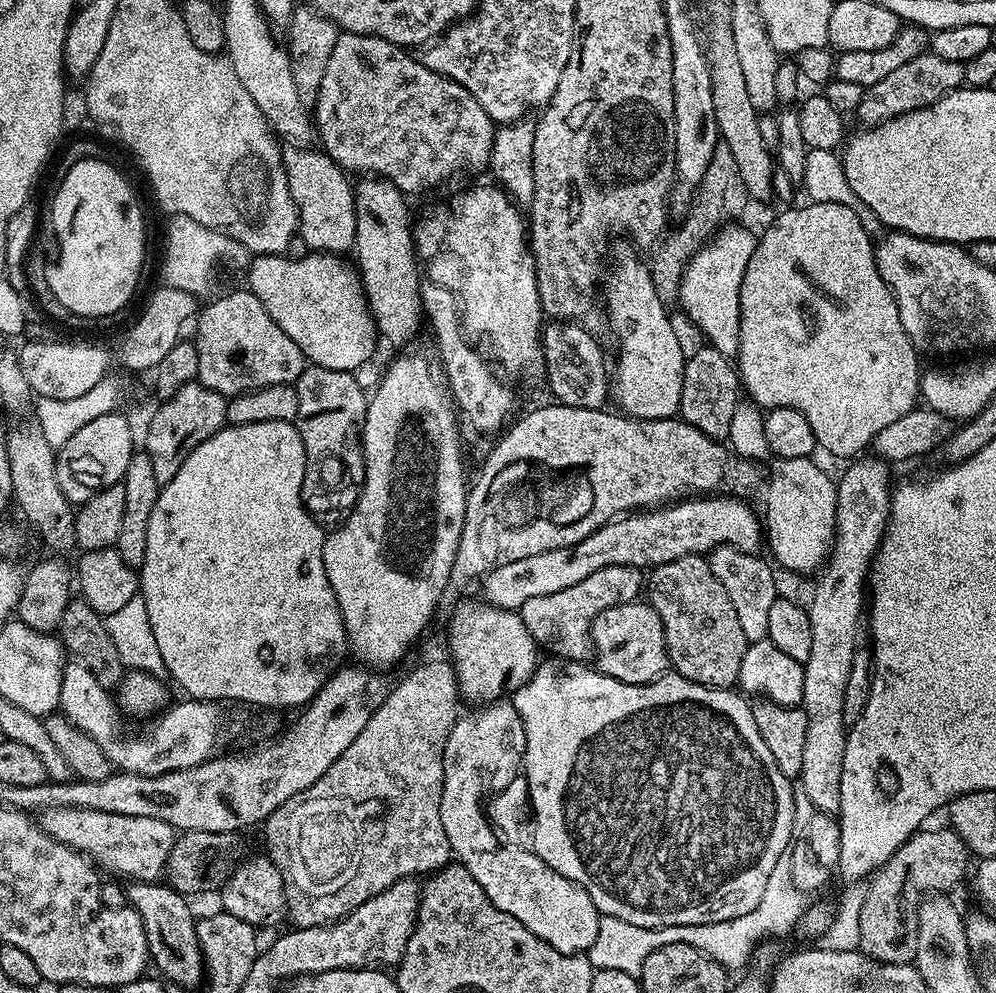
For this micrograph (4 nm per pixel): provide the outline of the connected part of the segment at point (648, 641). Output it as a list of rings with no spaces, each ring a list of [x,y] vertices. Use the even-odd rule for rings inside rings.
[[[633,602],[610,606],[592,624],[590,648],[596,652],[595,667],[604,675],[627,684],[648,684],[669,671],[666,634],[651,603]]]

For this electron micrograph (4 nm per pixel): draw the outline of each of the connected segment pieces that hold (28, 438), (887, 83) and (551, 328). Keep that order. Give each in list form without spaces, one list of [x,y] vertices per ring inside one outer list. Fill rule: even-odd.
[[[35,418],[22,421],[16,429],[8,432],[8,457],[10,458],[10,480],[14,504],[24,511],[25,518],[36,527],[36,532],[44,539],[45,546],[56,551],[53,553],[68,554],[64,552],[73,551],[76,548],[76,535],[74,534],[76,513],[74,506],[66,498],[66,494],[62,494],[56,482],[56,452],[50,446],[50,442],[46,442],[46,437],[42,435],[42,426],[38,426]]]
[[[925,54],[918,58],[910,58],[906,66],[899,67],[893,73],[882,78],[882,82],[874,82],[874,86],[864,89],[864,97],[855,115],[861,116],[864,122],[879,122],[895,116],[906,114],[910,110],[918,110],[930,106],[941,96],[950,94],[964,84],[964,66],[958,62],[946,62],[946,58],[938,58]]]
[[[552,318],[543,325],[542,343],[544,346],[544,375],[548,388],[552,391],[551,399],[558,404],[578,406],[579,408],[604,408],[604,398],[610,394],[610,368],[604,365],[604,352],[595,338],[580,324],[572,324],[568,318]]]

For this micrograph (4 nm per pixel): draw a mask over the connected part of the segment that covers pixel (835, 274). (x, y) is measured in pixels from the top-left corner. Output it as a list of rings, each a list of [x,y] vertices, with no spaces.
[[[804,202],[801,208],[788,208],[764,233],[760,232],[756,241],[756,249],[746,266],[745,277],[742,278],[740,290],[740,345],[734,357],[740,373],[740,383],[743,391],[760,407],[760,410],[769,408],[789,408],[798,410],[814,430],[814,438],[821,449],[825,448],[832,456],[848,456],[856,458],[861,455],[863,448],[867,449],[872,440],[886,426],[898,422],[902,414],[911,412],[917,407],[920,396],[920,368],[921,357],[918,349],[913,346],[911,338],[902,326],[902,318],[898,314],[896,298],[892,294],[888,283],[876,265],[874,240],[869,232],[858,222],[858,214],[854,214],[852,206],[842,206],[838,202]]]

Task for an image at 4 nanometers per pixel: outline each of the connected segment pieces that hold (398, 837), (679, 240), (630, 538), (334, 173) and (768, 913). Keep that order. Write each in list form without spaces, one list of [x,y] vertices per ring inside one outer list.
[[[447,659],[432,660],[429,664],[420,664],[400,685],[393,687],[388,693],[388,697],[378,706],[378,710],[362,726],[362,734],[342,750],[342,754],[336,762],[312,786],[294,798],[290,798],[274,814],[270,814],[262,825],[264,831],[264,844],[266,855],[271,860],[272,865],[280,871],[282,882],[284,883],[284,907],[286,916],[297,928],[321,928],[323,924],[334,924],[343,916],[349,916],[354,909],[362,906],[370,898],[374,898],[379,892],[384,892],[394,882],[406,880],[417,875],[416,871],[431,874],[444,867],[453,859],[450,838],[446,838],[446,830],[442,830],[442,814],[440,813],[440,803],[442,802],[442,786],[444,785],[444,751],[446,750],[446,738],[450,738],[450,730],[456,724],[458,711],[456,712],[456,702],[461,701],[461,694],[456,685],[456,675],[451,663]]]
[[[723,140],[719,141],[715,146],[714,154],[711,155],[706,174],[697,185],[693,202],[689,204],[688,211],[681,219],[683,220],[681,226],[672,232],[670,230],[663,237],[658,246],[661,247],[652,260],[650,259],[652,281],[660,301],[670,304],[670,301],[673,303],[678,298],[680,280],[691,257],[718,232],[725,222],[736,220],[736,217],[745,210],[747,204],[750,204],[750,197],[745,190],[745,183],[742,182],[742,178],[738,174],[734,154],[727,143]]]
[[[723,495],[684,498],[655,510],[640,510],[617,518],[611,524],[603,524],[594,534],[569,548],[546,550],[546,554],[533,554],[531,558],[518,558],[518,562],[498,566],[483,577],[483,599],[496,608],[519,610],[526,598],[558,594],[558,590],[566,590],[566,586],[574,586],[582,582],[582,578],[590,578],[594,570],[602,570],[606,566],[628,564],[644,570],[689,554],[707,554],[721,544],[755,553],[759,549],[756,547],[762,544],[762,524],[758,512],[744,504],[748,502],[743,499]]]
[[[288,146],[282,152],[286,182],[290,186],[290,198],[294,198],[298,217],[299,239],[304,239],[305,249],[313,253],[351,253],[356,243],[356,194],[353,181],[347,180],[349,177],[345,169],[339,167],[335,160],[331,160],[327,152],[315,152],[314,149],[312,146]]]
[[[791,851],[784,852],[782,858],[774,865],[770,879],[766,881],[766,890],[762,893],[762,902],[750,910],[750,914],[742,914],[742,918],[730,918],[726,922],[710,922],[709,924],[691,924],[690,926],[666,926],[665,928],[643,928],[630,922],[622,922],[613,916],[601,915],[598,936],[594,944],[588,948],[586,955],[593,969],[623,970],[625,974],[639,977],[642,966],[654,950],[671,944],[694,946],[694,950],[702,950],[714,962],[718,962],[729,970],[740,968],[752,956],[752,951],[763,940],[771,936],[784,936],[792,932],[806,915],[804,896],[796,889],[796,880],[792,877]]]

